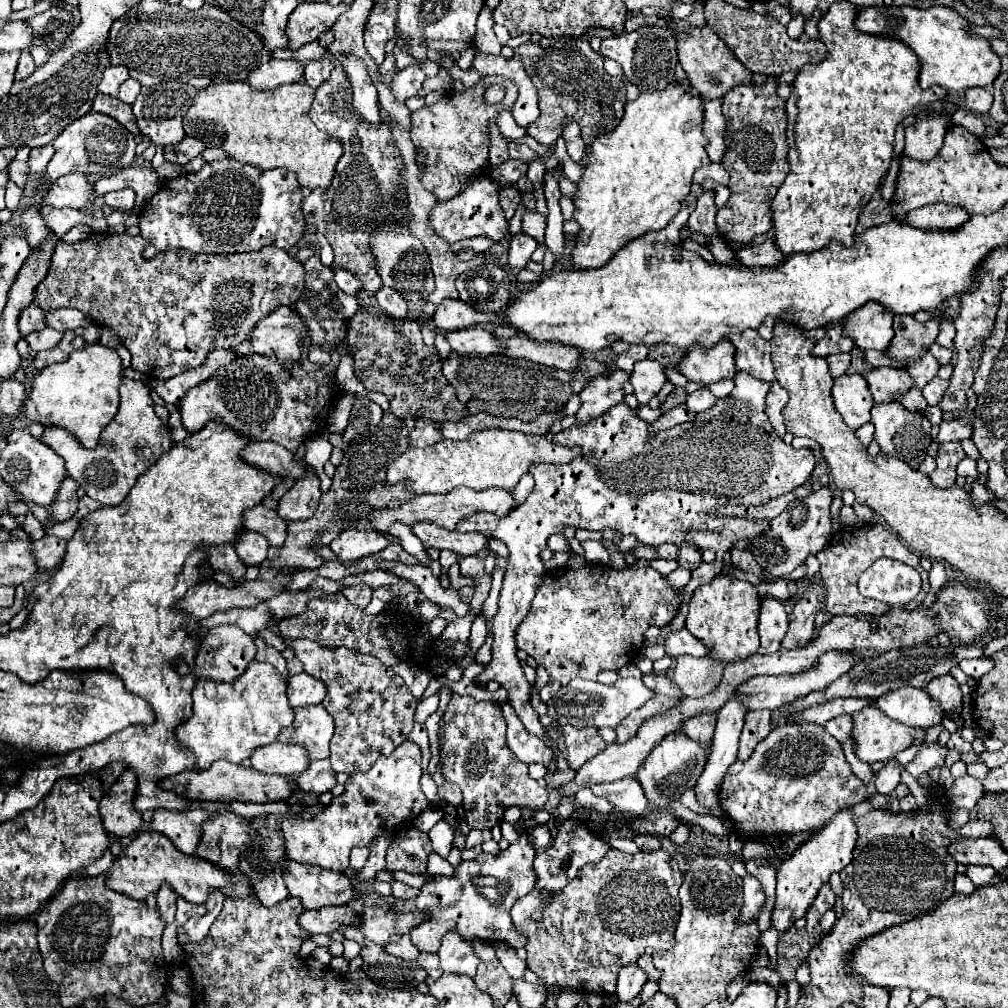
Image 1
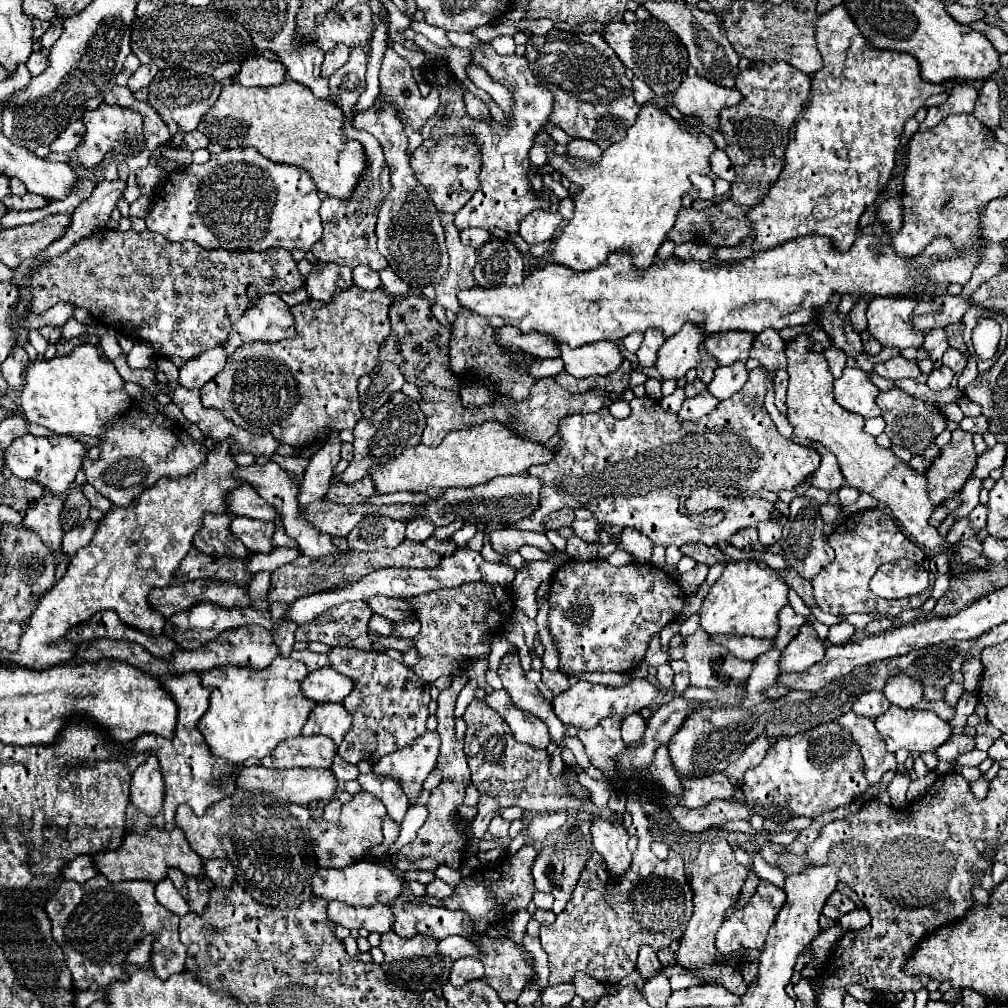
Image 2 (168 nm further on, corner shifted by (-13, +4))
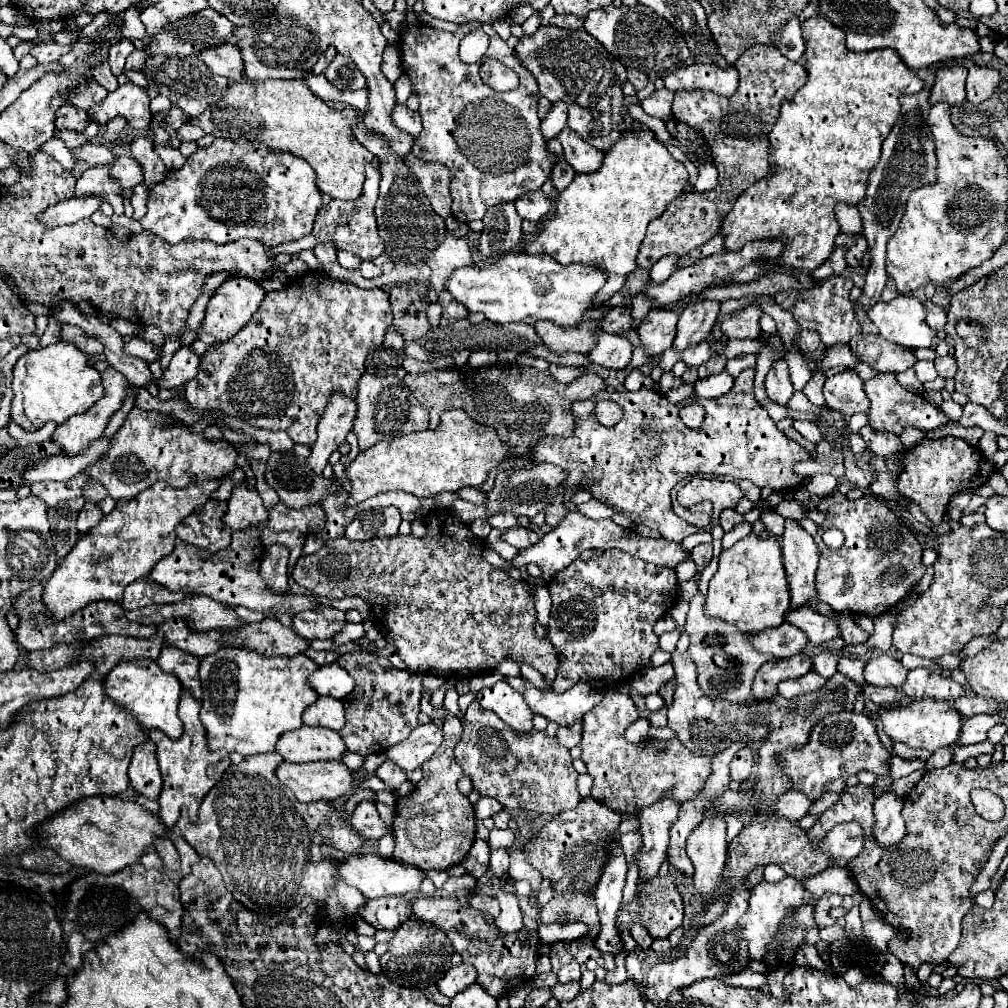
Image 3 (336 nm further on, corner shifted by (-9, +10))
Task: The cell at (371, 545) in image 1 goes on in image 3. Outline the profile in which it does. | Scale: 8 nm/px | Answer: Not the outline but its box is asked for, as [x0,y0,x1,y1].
[345,507,401,541]

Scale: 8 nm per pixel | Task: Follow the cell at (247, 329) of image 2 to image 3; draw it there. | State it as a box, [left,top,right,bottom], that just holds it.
[191,275,265,355]

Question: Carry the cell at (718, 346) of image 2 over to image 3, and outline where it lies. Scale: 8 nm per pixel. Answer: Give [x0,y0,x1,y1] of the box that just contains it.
[719,305,763,339]

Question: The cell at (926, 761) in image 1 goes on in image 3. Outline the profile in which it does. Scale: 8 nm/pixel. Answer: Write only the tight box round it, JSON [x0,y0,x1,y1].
[959,715,1001,745]

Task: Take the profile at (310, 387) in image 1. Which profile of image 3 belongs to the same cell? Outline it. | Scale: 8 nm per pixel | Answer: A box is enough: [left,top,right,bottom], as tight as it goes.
[185,271,391,447]

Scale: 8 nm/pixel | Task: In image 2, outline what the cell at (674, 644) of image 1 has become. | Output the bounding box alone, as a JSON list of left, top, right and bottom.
[711,635,773,661]

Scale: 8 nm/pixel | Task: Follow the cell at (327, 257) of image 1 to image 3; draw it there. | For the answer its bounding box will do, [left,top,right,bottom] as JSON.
[141,137,321,247]

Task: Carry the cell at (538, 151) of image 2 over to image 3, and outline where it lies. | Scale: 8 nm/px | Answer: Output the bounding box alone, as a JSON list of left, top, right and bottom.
[541,101,567,141]

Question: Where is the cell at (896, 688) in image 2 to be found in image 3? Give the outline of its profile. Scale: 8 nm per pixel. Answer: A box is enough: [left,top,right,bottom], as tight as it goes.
[863,653,907,687]

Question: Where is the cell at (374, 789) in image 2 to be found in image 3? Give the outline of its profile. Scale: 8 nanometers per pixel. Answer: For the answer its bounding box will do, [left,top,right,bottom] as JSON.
[377,761,407,791]

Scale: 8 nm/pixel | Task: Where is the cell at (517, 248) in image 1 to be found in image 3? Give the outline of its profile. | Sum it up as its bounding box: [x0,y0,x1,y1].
[515,191,551,223]

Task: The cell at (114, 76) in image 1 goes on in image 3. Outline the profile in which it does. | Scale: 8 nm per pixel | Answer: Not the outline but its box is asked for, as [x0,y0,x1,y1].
[109,39,133,77]

